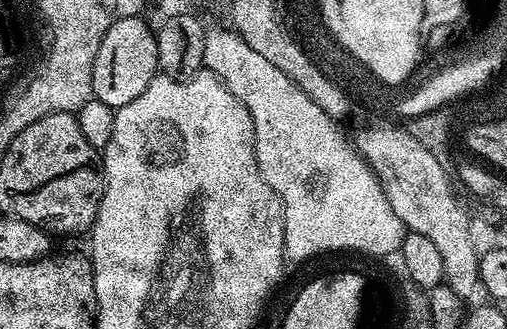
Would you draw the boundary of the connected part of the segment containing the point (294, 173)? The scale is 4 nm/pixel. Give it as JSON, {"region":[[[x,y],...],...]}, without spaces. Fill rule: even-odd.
{"region":[[[208,31],[207,49],[204,54],[204,67],[216,75],[250,113],[254,121],[254,141],[256,142],[256,160],[262,177],[278,193],[284,206],[284,253],[289,260],[300,263],[311,255],[323,256],[332,247],[342,251],[358,251],[375,257],[392,257],[397,254],[404,240],[404,223],[390,209],[386,193],[378,177],[368,167],[368,162],[356,154],[351,142],[344,140],[339,131],[337,120],[331,119],[282,69],[270,65],[266,57],[248,50],[244,43],[232,35],[217,34]]]}

